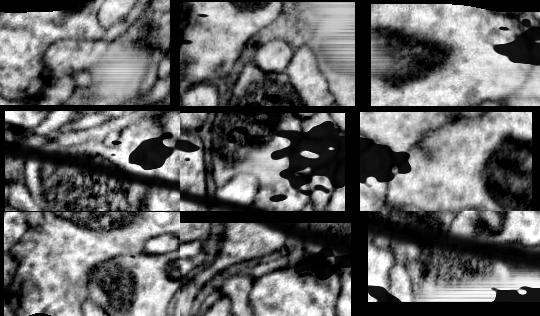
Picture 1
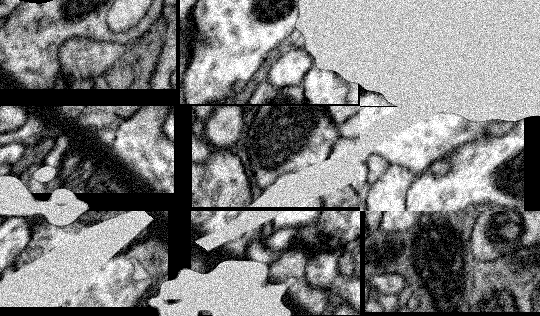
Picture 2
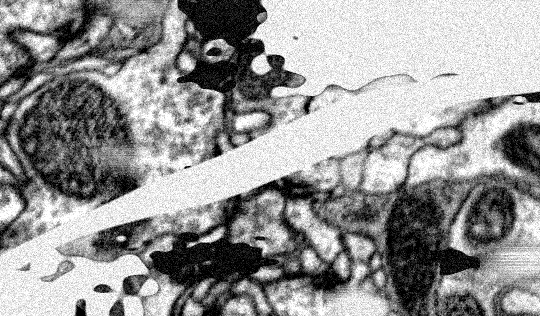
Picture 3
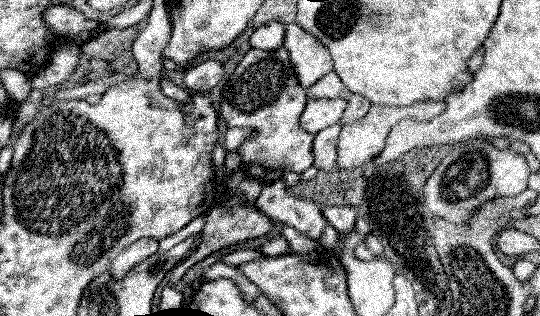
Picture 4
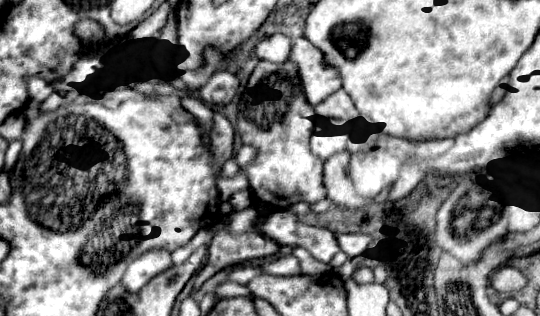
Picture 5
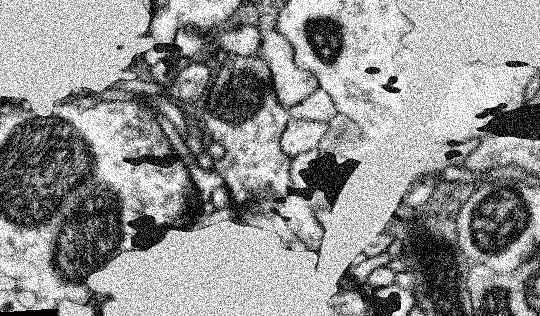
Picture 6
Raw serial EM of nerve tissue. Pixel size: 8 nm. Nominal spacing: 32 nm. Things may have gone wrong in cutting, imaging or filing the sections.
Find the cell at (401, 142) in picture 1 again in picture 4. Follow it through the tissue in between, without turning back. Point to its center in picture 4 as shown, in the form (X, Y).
(398, 23)

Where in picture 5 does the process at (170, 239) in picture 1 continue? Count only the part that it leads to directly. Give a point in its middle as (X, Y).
(140, 272)

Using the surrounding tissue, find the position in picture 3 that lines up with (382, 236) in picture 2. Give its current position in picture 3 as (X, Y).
(362, 194)

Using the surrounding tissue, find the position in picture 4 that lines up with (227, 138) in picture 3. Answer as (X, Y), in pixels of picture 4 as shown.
(223, 159)

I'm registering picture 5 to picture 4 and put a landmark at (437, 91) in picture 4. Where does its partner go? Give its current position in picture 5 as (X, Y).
(445, 125)

